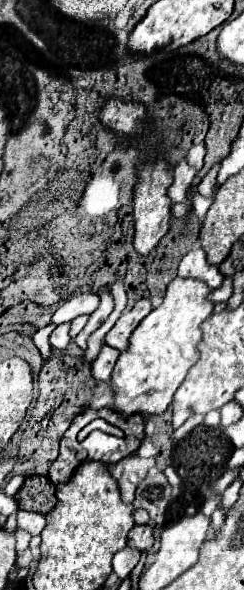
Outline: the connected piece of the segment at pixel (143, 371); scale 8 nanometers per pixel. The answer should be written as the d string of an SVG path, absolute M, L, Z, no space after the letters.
M175 277L165 293L165 299L161 307L153 309L131 333L129 337L129 347L119 353L117 365L113 369L113 375L109 379L109 385L113 389L113 411L121 413L123 417L131 417L135 413L139 415L161 415L173 401L175 391L183 383L185 375L189 369L197 363L199 359L199 341L201 341L201 321L207 319L213 313L213 303L207 299L209 295L207 283L199 279L181 279Z

